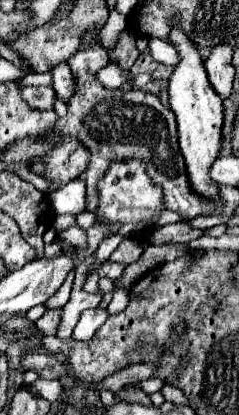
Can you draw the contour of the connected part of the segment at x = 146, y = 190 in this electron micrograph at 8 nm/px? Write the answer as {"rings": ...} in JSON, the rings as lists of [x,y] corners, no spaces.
{"rings":[[[127,160],[127,162],[115,162],[111,164],[111,170],[107,170],[107,174],[99,180],[97,184],[99,188],[99,212],[97,212],[97,222],[101,220],[111,220],[111,222],[121,222],[121,224],[139,224],[141,222],[141,230],[143,234],[151,232],[153,224],[149,224],[151,218],[157,218],[157,214],[161,212],[161,190],[159,186],[151,184],[151,180],[147,178],[145,170],[143,170],[143,162],[135,162],[135,160]]]}

